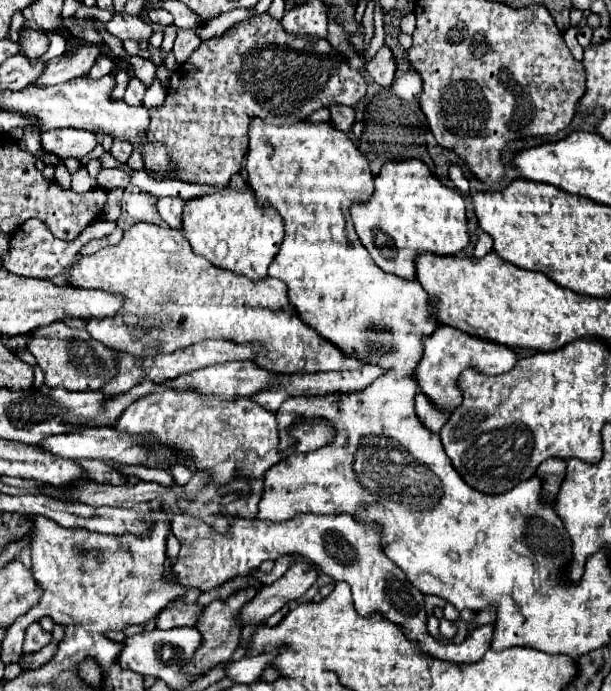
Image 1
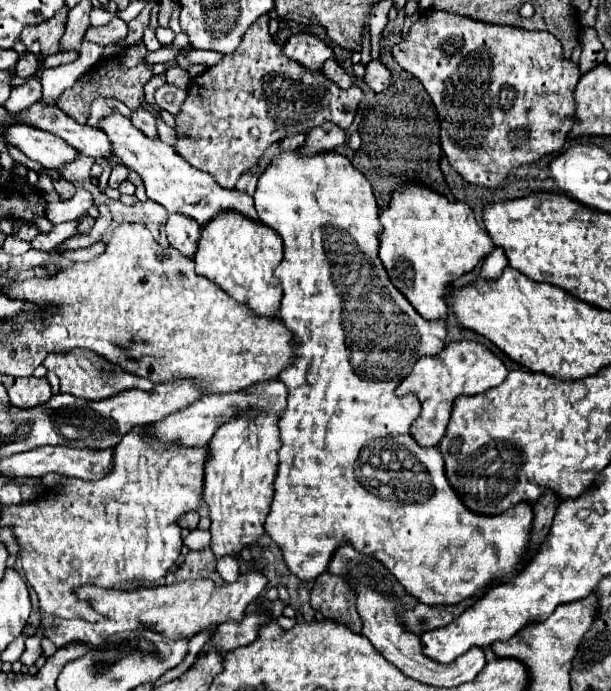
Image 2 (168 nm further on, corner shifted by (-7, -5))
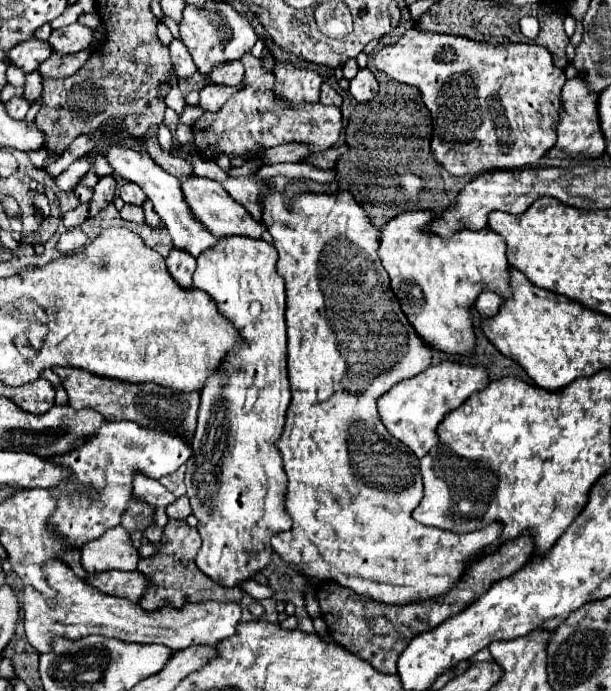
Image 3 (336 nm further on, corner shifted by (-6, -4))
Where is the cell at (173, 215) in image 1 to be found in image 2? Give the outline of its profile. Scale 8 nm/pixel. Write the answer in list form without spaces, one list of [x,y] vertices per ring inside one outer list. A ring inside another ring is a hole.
[[[171,213],[165,229],[167,229],[167,239],[169,239],[171,247],[179,249],[187,257],[195,255],[197,243],[199,243],[199,233],[201,233],[201,227],[199,227],[199,223],[195,223],[195,219],[191,219],[183,213]]]

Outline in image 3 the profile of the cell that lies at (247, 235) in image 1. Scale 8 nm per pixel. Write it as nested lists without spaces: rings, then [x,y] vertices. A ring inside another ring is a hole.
[[[222,238],[218,240],[218,246],[214,250],[206,250],[206,254],[198,256],[198,268],[194,272],[194,286],[198,290],[204,290],[218,306],[218,312],[224,314],[232,326],[238,330],[242,344],[234,346],[226,358],[222,360],[222,364],[218,366],[218,370],[214,374],[210,374],[210,378],[206,380],[204,388],[202,388],[202,402],[200,402],[200,410],[198,410],[198,426],[196,426],[196,434],[192,438],[192,456],[186,462],[188,470],[186,470],[186,496],[190,498],[190,506],[192,506],[192,514],[198,518],[198,534],[202,536],[202,548],[196,556],[196,566],[208,574],[208,578],[212,578],[214,582],[230,588],[230,586],[242,586],[242,582],[254,578],[256,574],[260,574],[272,560],[272,546],[270,546],[270,538],[292,530],[292,522],[290,516],[286,514],[284,506],[282,506],[282,494],[286,492],[286,474],[282,470],[282,458],[278,456],[278,448],[276,448],[276,440],[282,434],[284,428],[284,414],[286,408],[290,404],[290,388],[288,388],[288,370],[286,370],[286,322],[284,322],[284,278],[276,272],[276,260],[278,254],[274,250],[272,244],[264,242],[264,240],[252,240],[252,238]]]

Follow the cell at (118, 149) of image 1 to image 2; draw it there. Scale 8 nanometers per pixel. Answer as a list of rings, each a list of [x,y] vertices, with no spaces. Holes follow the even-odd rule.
[[[117,163],[113,165],[113,171],[111,171],[111,177],[109,177],[109,187],[117,187],[121,181],[125,181],[131,173],[131,167],[123,165],[123,163]]]

